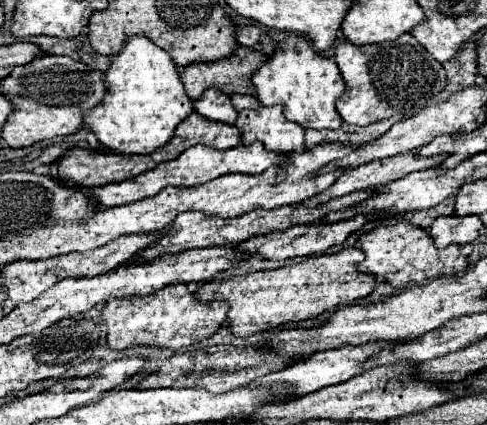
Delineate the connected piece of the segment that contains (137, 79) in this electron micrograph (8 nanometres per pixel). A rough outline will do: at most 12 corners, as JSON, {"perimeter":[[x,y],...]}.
{"perimeter":[[143,35],[105,73],[85,125],[153,153],[189,117],[177,65]]}

